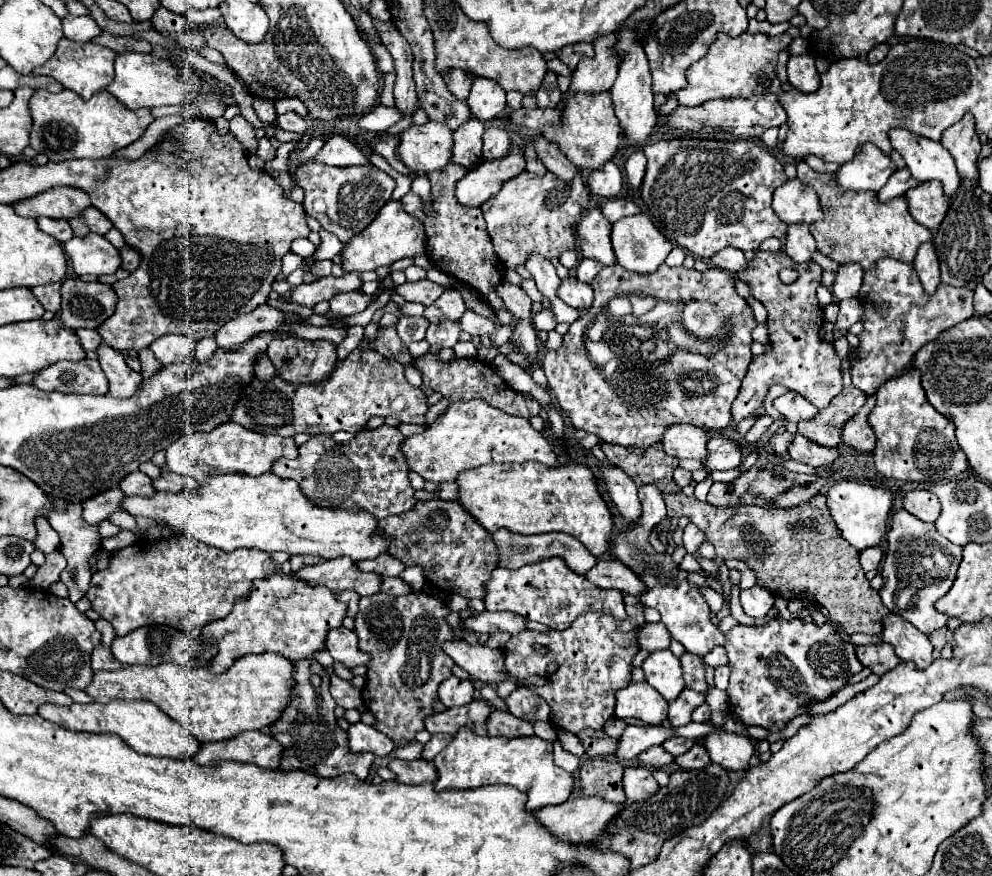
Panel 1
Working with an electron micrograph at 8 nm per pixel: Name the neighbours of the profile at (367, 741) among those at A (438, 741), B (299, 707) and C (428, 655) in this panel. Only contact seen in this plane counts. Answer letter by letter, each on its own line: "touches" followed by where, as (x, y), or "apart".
A: apart
B: touches (358, 752)
C: touches (385, 735)

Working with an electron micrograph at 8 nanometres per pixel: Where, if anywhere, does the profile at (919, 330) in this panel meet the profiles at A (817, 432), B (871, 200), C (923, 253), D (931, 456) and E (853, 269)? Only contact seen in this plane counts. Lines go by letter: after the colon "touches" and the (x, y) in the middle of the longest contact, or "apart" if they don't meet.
A: touches (860, 389)
B: touches (890, 257)
C: touches (922, 284)
D: touches (889, 379)
E: touches (860, 284)

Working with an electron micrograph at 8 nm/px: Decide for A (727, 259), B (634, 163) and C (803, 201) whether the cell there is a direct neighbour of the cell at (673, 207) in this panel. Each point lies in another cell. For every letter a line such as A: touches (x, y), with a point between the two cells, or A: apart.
A: touches (727, 247)
B: touches (645, 169)
C: touches (772, 206)

